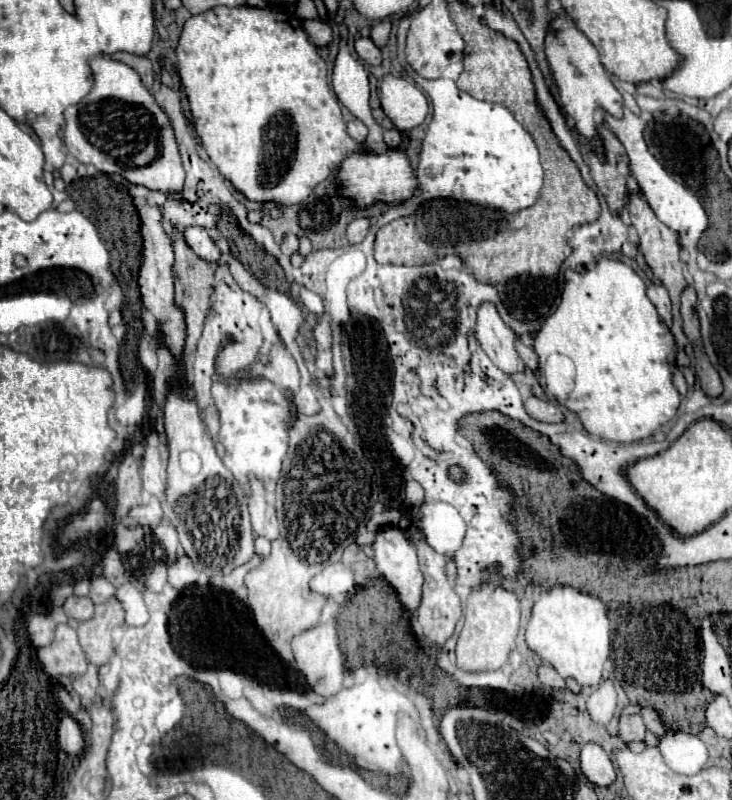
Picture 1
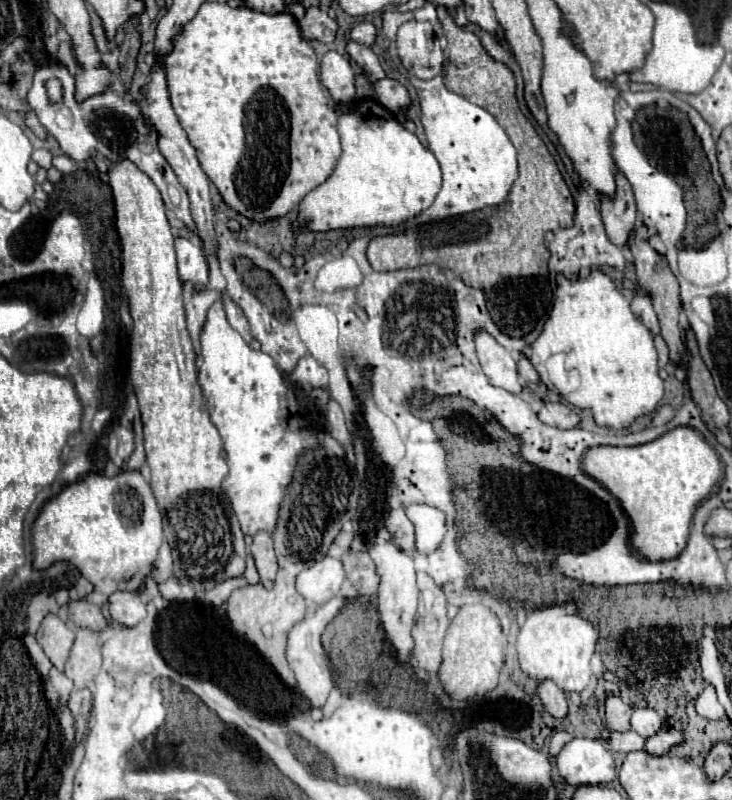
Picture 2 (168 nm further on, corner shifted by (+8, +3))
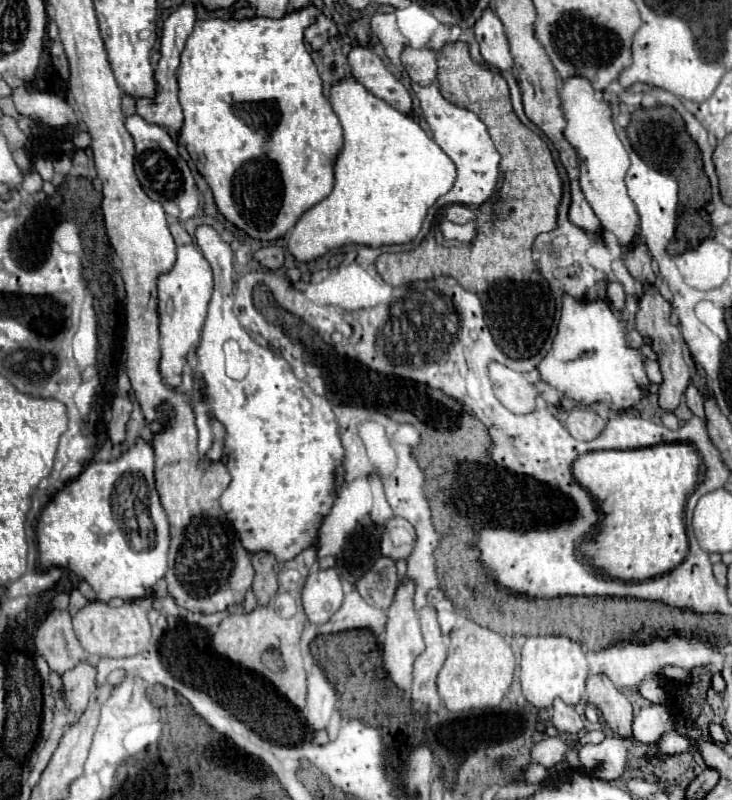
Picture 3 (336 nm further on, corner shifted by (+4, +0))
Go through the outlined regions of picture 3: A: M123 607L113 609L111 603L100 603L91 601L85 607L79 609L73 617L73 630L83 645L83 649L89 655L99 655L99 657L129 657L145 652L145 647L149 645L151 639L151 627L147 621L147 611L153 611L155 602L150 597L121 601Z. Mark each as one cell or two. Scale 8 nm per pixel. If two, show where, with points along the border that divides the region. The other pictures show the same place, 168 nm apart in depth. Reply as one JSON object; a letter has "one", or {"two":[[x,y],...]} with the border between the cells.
{"A":"one"}

